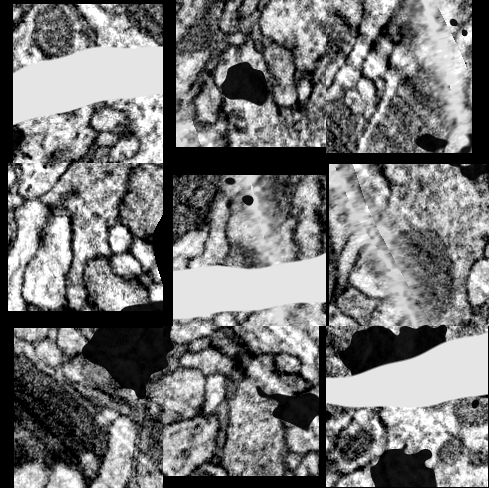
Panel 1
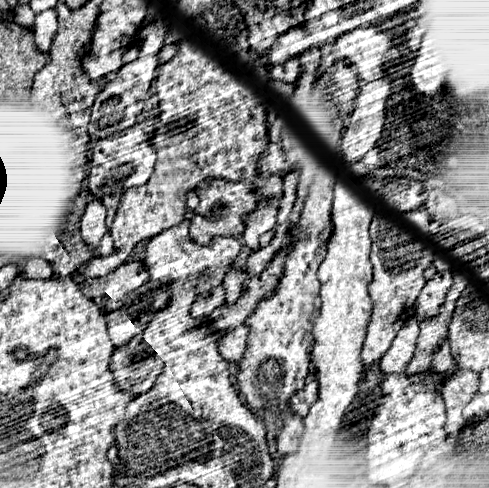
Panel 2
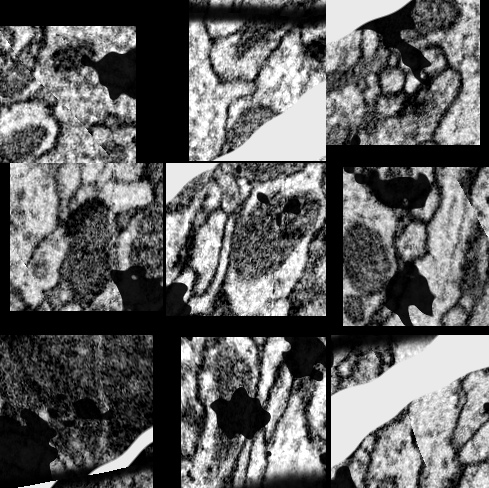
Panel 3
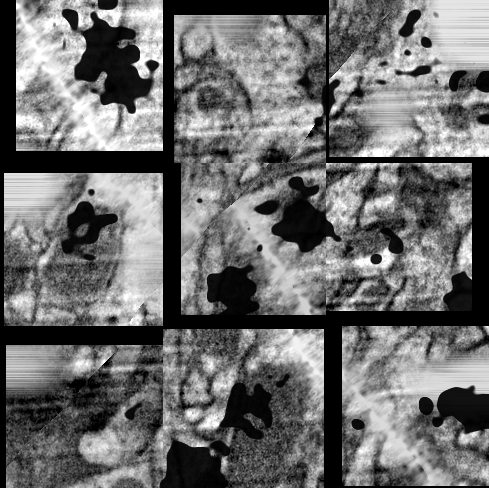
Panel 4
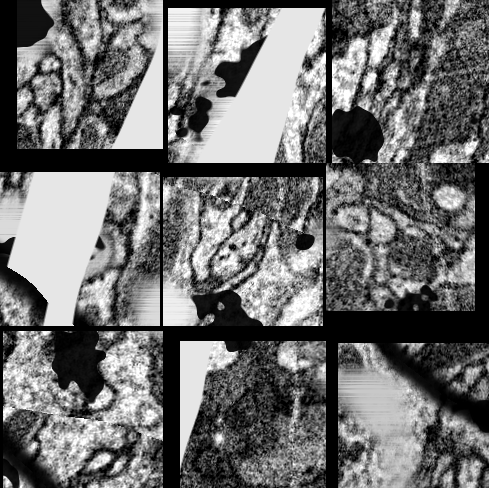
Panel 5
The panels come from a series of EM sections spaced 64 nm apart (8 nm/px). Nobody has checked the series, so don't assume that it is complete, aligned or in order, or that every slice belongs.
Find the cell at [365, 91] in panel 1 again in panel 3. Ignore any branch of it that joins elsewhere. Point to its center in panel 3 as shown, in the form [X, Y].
[214, 199]

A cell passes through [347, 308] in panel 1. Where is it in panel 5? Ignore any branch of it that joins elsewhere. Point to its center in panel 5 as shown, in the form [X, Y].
[47, 89]

